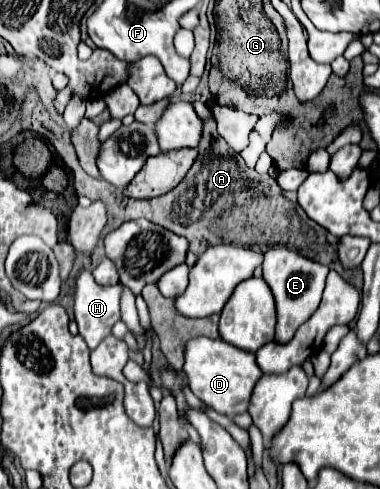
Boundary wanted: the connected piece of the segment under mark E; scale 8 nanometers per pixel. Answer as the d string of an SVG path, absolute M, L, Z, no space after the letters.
M285 246L269 248L263 254L261 268L263 268L263 280L269 284L271 294L275 298L275 308L277 308L275 342L287 344L293 338L295 330L317 310L329 268L319 262L313 262L293 250L287 250Z

